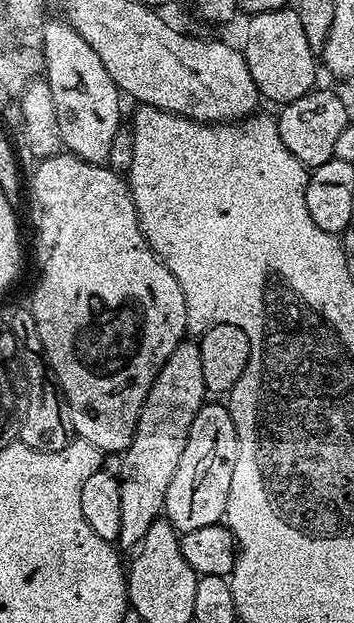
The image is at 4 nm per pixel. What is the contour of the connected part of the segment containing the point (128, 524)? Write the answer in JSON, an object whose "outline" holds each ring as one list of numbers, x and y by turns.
{"outline":[[184,339,165,359,165,367,155,376,153,387,149,387,149,395,141,407,141,415,137,419,137,427,129,447,122,454,123,466,117,469,119,486,121,487,121,531,117,542,120,550,134,550,145,539,145,531,164,512,163,500,169,491,169,483,173,483,173,471,177,471,177,463,181,463,181,451,185,451,185,443,189,439,189,427,193,427,193,419,199,408,205,404,208,396,205,387,205,374,201,371,201,351,194,340]]}

